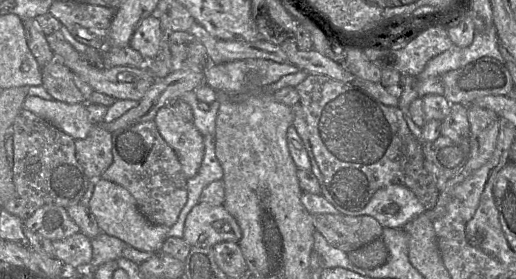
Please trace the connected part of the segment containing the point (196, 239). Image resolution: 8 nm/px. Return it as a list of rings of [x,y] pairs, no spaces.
[[[198,203],[185,220],[183,239],[191,246],[213,247],[220,242],[238,243],[242,231],[223,205]]]

